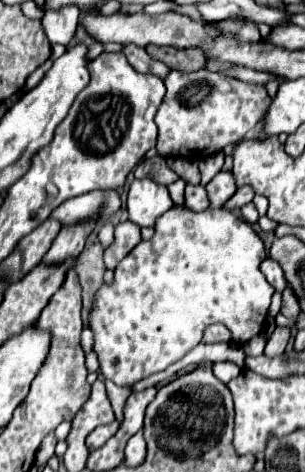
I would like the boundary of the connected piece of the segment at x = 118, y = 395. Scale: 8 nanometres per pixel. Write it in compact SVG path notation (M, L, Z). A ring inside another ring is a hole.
M106 380L106 390L108 390L108 398L110 398L112 406L114 406L116 420L122 423L124 420L122 410L124 410L124 404L126 404L128 394L132 394L132 386L118 386L118 384L114 384L112 380Z

